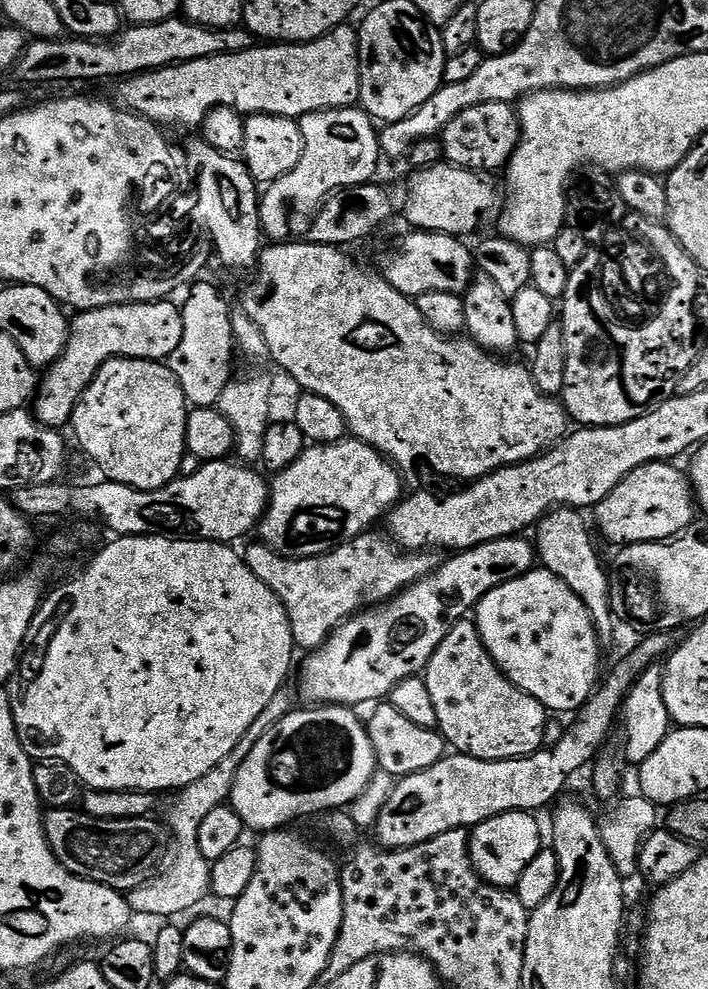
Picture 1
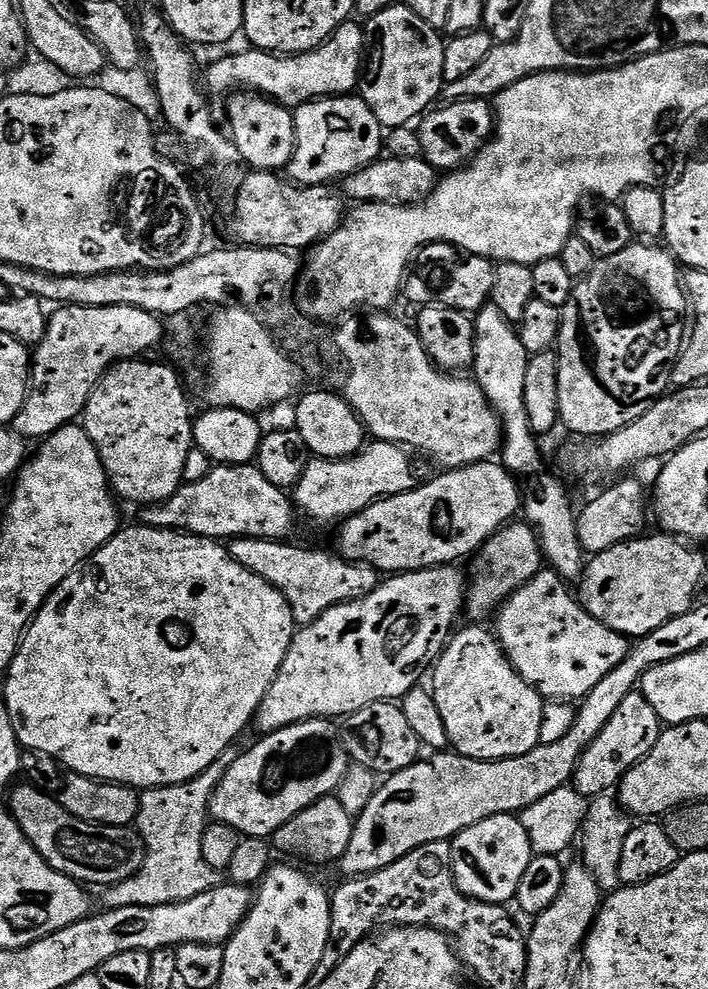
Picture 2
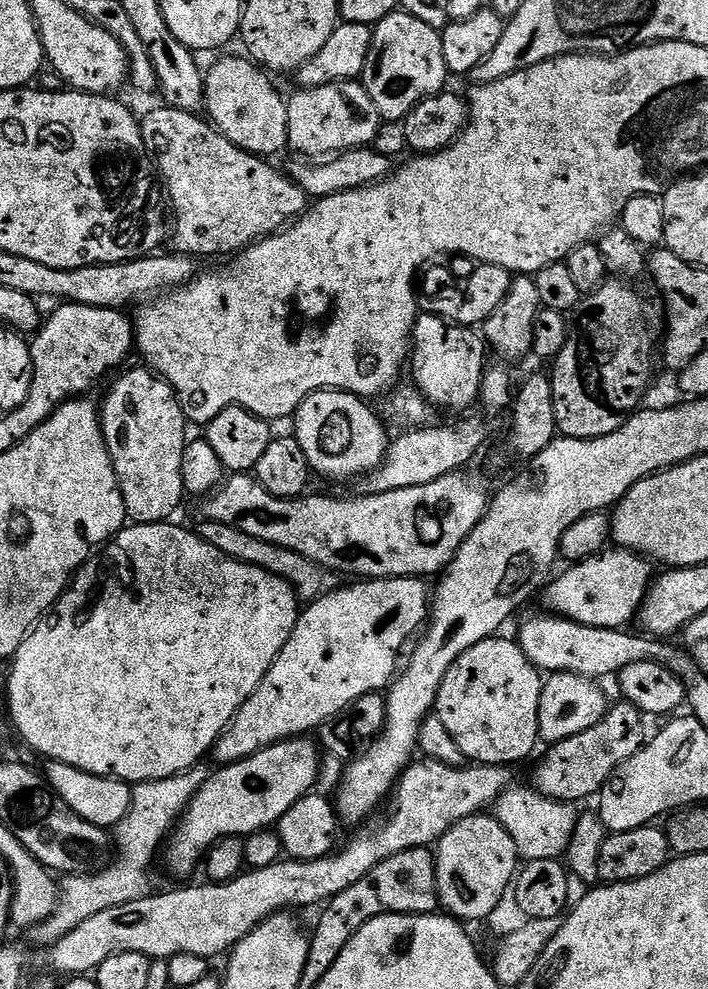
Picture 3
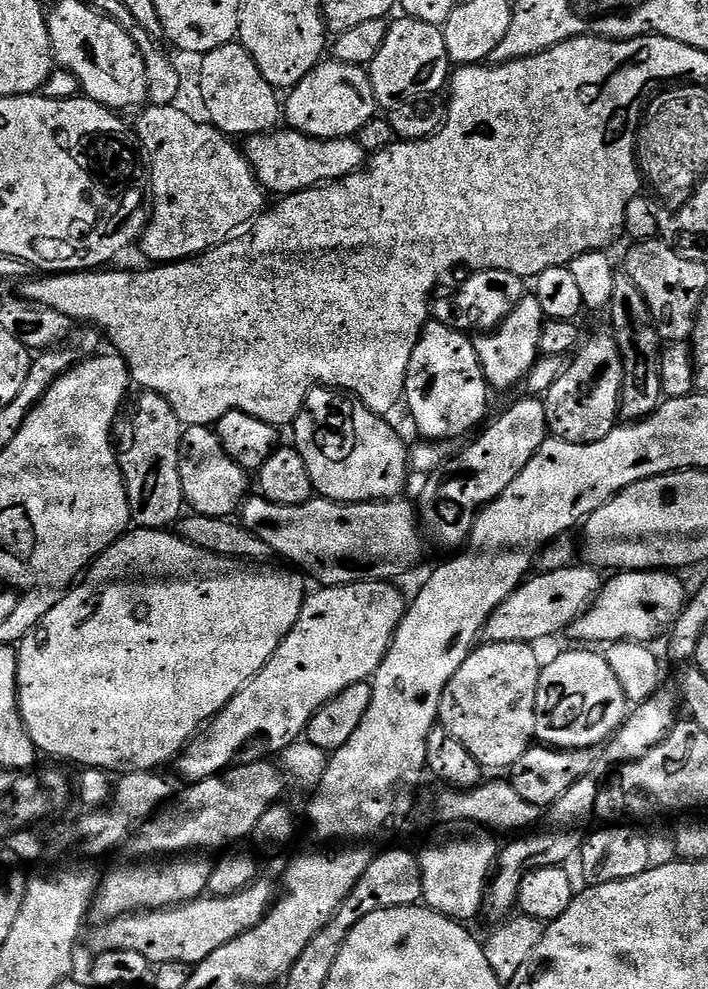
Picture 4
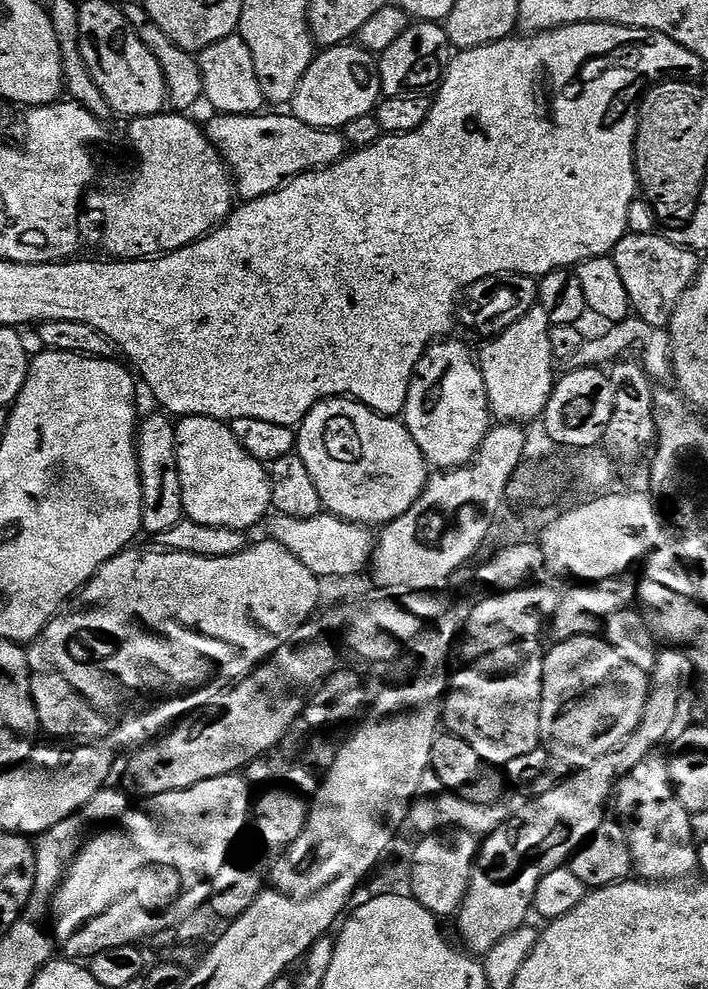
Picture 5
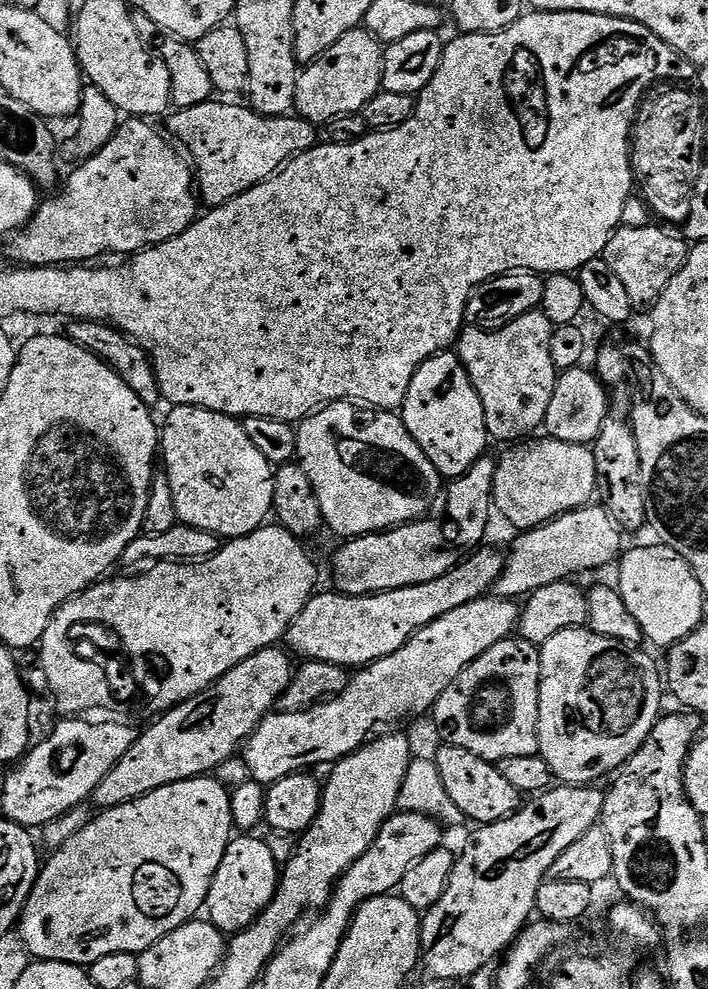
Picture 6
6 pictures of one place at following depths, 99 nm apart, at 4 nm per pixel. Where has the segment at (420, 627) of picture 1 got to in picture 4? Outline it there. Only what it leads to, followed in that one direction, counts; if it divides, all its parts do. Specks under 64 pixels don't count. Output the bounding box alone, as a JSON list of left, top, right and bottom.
[174,580,409,782]

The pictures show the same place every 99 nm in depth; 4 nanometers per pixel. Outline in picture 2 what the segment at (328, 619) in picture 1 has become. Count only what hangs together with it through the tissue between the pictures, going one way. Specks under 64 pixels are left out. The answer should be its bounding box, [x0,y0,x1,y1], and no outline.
[227,536,382,625]

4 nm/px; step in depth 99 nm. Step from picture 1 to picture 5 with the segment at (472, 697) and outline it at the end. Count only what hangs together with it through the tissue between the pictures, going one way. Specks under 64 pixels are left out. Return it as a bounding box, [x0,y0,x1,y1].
[442,639,545,766]

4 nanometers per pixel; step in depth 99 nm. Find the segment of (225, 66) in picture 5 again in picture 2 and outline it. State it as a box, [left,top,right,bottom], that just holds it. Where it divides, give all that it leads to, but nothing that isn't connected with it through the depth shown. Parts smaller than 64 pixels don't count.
[226,90,296,173]

